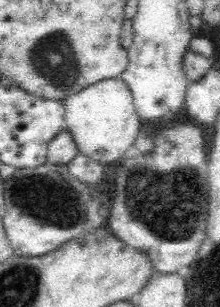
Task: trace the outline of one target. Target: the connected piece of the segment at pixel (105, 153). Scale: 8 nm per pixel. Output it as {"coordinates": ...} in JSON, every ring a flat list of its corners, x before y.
{"coordinates":[[121,75,96,82,68,96,62,107,67,130,73,135,79,152,108,165,134,151,137,135,142,132,142,123,133,93]]}

